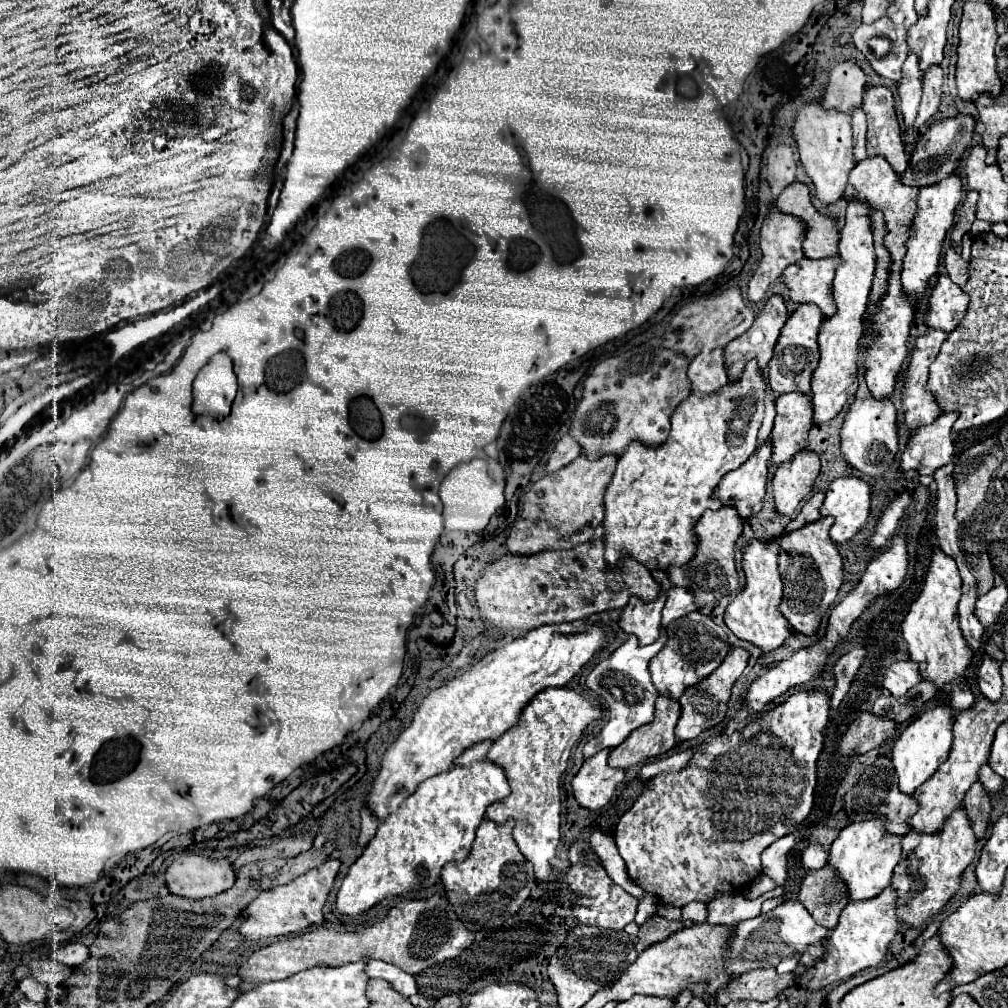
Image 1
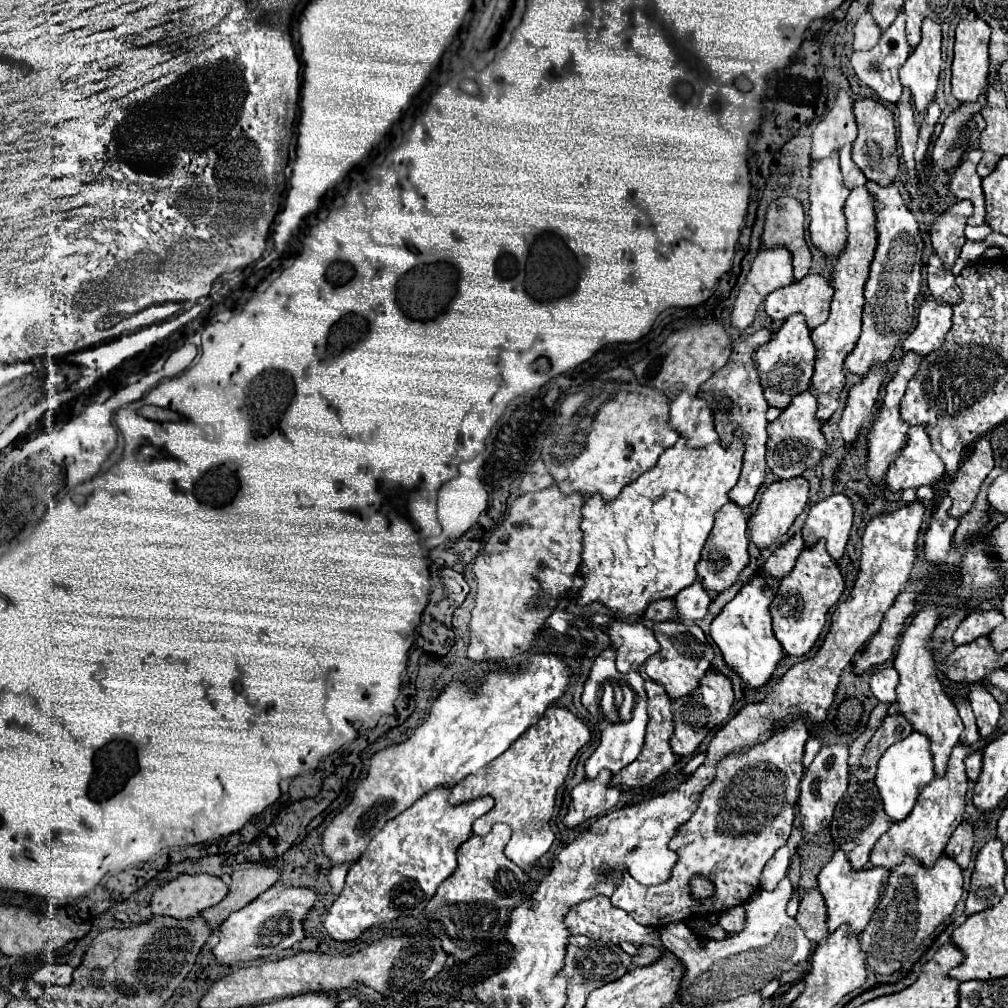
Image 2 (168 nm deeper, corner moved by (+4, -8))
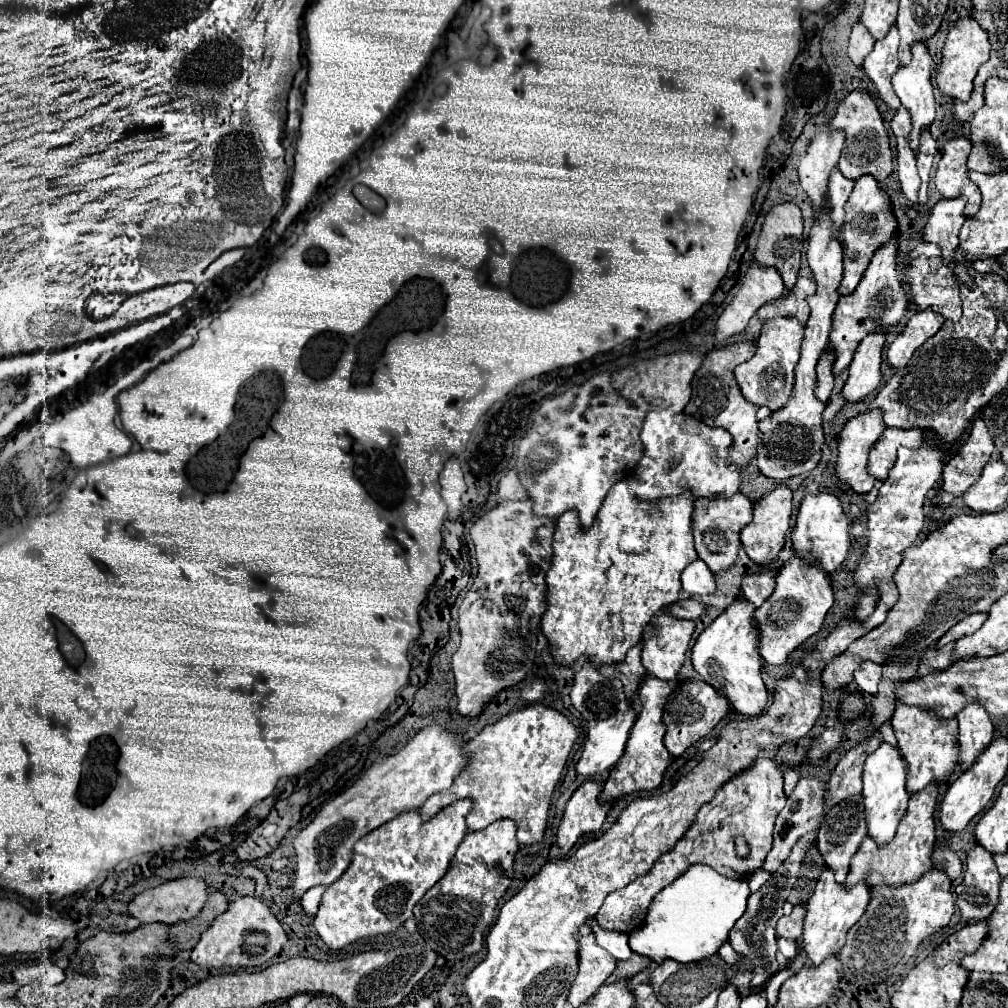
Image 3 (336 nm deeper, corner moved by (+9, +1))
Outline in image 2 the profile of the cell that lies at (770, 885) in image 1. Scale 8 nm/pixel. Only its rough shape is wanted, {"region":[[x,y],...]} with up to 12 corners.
{"region":[[791,883],[757,889],[725,941],[659,929],[685,967],[677,1001],[731,1001],[803,965],[811,941],[785,913]]}

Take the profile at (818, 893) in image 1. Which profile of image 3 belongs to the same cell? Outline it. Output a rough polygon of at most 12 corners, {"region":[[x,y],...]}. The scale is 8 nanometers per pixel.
{"region":[[794,906],[778,920],[778,936],[802,938],[806,906]]}

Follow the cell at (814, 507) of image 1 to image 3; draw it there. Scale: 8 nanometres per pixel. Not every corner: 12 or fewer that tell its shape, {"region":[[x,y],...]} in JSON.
{"region":[[766,568],[742,580],[742,596],[754,606],[774,592],[778,570]]}

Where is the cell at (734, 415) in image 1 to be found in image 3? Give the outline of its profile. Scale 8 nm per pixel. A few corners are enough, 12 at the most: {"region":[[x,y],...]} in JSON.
{"region":[[694,494],[556,522],[542,632],[624,660],[698,556]]}

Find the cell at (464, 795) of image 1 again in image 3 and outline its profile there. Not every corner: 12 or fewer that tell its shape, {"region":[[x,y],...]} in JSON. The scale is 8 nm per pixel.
{"region":[[472,800],[406,810],[354,844],[314,928],[390,934],[446,874]]}

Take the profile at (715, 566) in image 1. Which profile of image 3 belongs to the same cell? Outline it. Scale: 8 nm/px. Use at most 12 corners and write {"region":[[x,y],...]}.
{"region":[[744,494],[694,504],[694,548],[710,572],[738,560]]}

